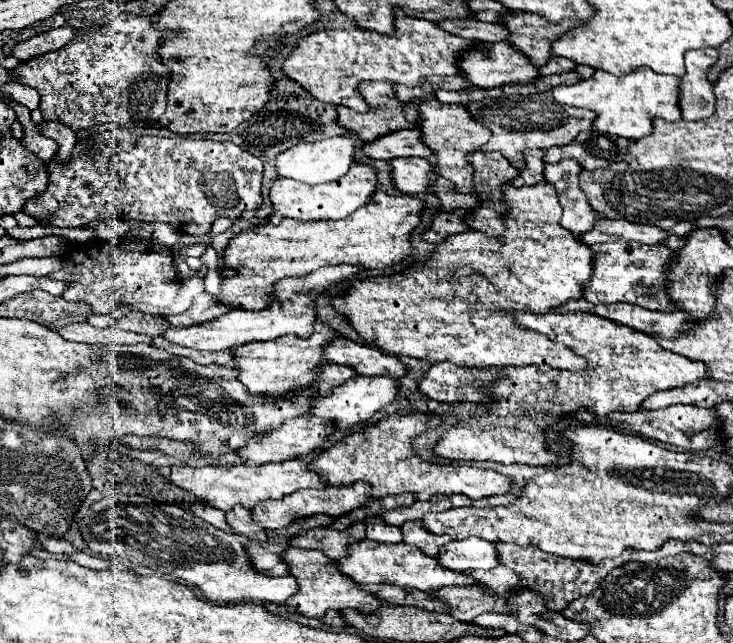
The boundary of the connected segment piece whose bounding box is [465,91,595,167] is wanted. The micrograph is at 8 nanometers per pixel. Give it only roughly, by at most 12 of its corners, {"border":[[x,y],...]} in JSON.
{"border":[[551,93],[465,105],[513,167],[525,149],[567,145],[595,115]]}

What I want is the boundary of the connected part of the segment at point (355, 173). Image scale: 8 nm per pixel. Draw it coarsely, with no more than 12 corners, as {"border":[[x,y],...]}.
{"border":[[373,167],[305,185],[279,177],[273,211],[297,221],[343,219],[371,199]]}

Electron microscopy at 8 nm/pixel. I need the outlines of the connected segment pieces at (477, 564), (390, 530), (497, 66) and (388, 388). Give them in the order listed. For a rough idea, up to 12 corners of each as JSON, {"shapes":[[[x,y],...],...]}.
{"shapes":[[[477,537],[451,541],[439,549],[445,569],[493,569],[493,543]],[[381,519],[365,521],[367,539],[399,543],[401,529]],[[505,41],[477,43],[457,65],[481,89],[529,83],[537,67]],[[353,377],[311,401],[337,431],[367,421],[397,395],[391,377]]]}

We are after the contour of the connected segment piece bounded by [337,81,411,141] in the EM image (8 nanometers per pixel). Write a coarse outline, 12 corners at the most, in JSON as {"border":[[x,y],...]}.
{"border":[[361,81],[367,113],[337,107],[337,123],[373,141],[411,127],[391,83]]}

